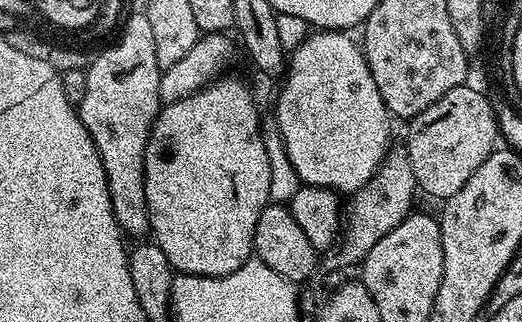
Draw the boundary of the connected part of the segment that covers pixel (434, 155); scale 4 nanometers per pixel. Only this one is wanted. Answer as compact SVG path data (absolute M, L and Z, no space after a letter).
M457 85L452 91L444 91L436 103L409 118L410 134L404 150L415 173L417 188L430 197L445 199L456 195L456 191L472 179L472 171L476 171L499 144L500 130L491 98L472 85Z

